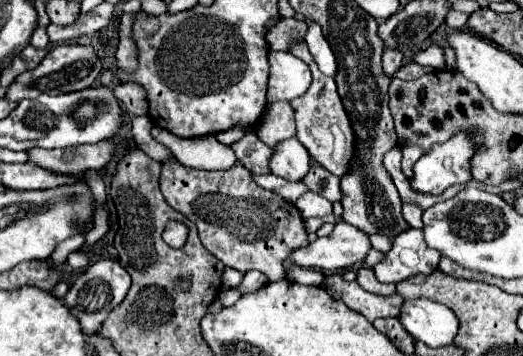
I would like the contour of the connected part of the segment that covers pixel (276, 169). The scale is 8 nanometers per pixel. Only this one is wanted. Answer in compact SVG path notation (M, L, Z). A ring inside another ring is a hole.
M287 138L287 142L281 142L273 148L269 170L271 174L277 174L285 180L299 182L311 168L311 156L307 148L303 148L297 138Z

